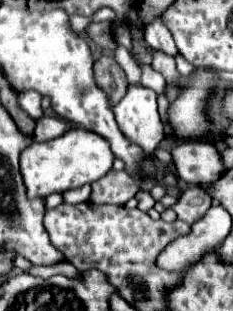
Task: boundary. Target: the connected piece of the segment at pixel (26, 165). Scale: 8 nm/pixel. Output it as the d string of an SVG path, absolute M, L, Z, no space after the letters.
M72 127L64 135L44 141L44 143L30 143L20 153L20 173L26 185L26 195L30 199L48 197L52 193L64 193L68 189L82 187L86 183L94 183L108 173L112 167L114 153L104 137L86 131L82 127Z

